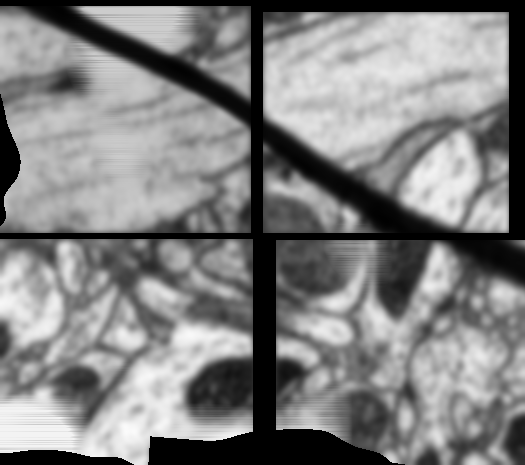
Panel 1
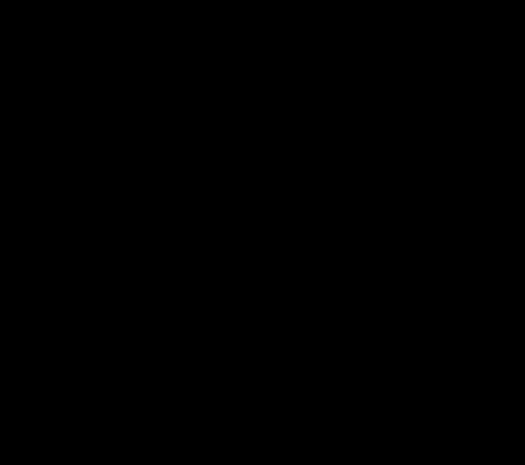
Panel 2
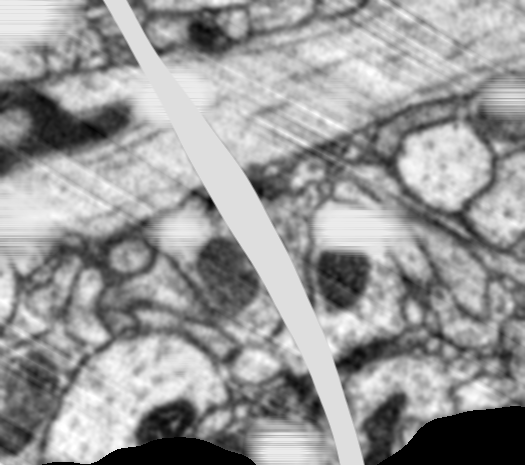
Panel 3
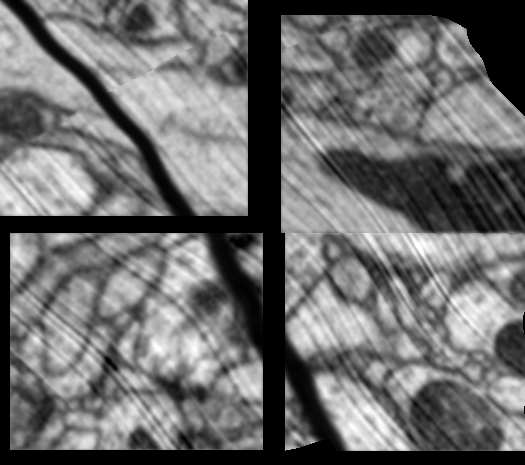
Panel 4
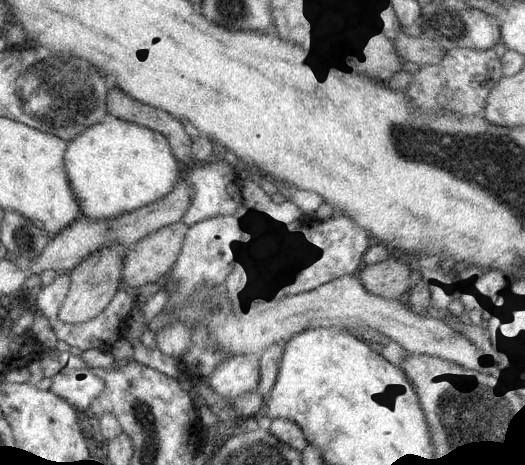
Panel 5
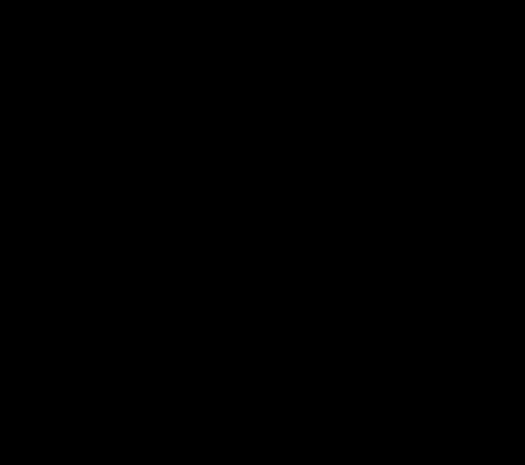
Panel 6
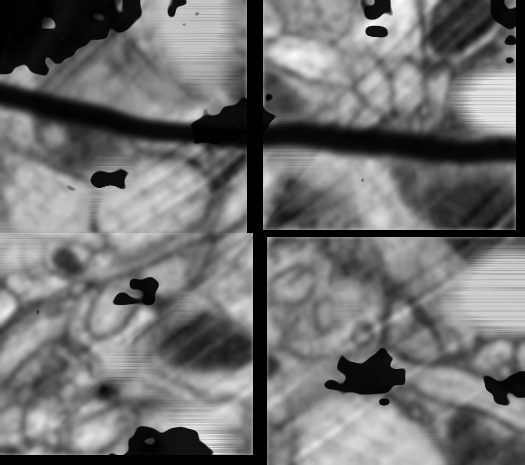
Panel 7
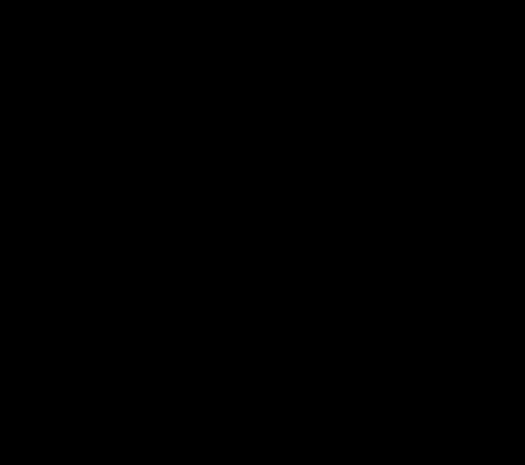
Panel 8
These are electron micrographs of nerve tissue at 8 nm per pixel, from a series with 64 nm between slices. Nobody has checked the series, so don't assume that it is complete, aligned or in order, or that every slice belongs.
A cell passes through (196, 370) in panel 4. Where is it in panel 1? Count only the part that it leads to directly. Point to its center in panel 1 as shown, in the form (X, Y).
(411, 273)

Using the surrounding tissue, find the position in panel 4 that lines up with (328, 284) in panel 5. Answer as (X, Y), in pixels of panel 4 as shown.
(307, 298)

